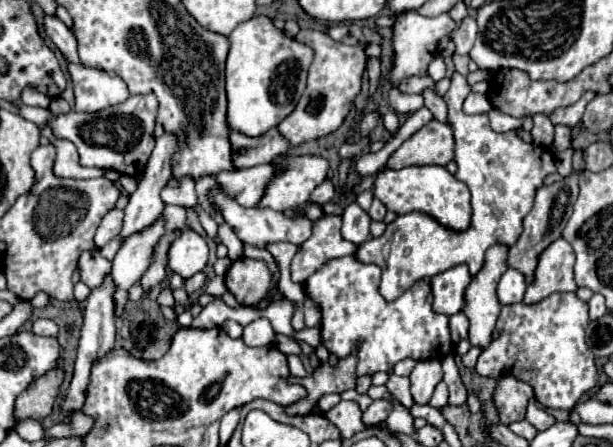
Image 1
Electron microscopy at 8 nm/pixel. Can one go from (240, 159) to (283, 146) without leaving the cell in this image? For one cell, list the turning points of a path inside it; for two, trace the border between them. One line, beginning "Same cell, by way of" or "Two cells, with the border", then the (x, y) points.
Same cell, by way of (244, 159)

